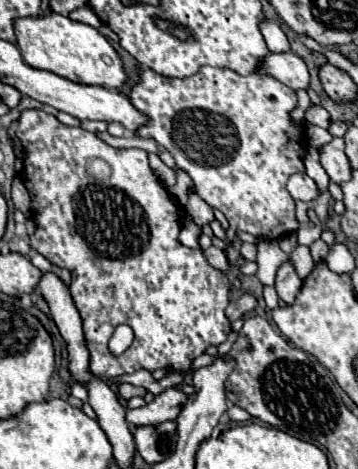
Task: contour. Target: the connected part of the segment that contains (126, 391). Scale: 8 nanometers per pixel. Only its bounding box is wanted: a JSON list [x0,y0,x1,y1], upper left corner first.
[118,383,146,399]

